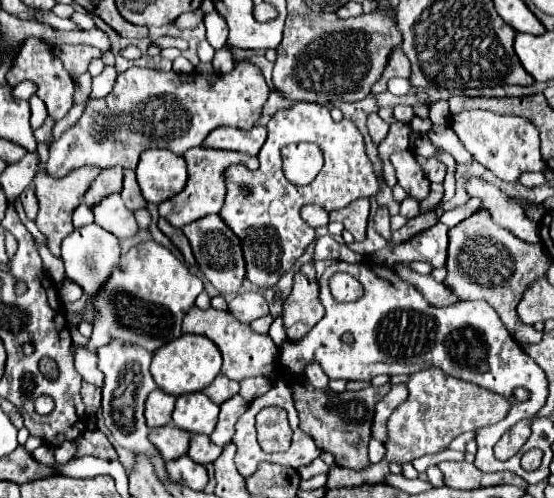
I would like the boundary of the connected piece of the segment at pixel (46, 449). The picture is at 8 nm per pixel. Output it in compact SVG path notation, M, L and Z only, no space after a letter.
M43 444L32 452L32 456L42 464L54 465L56 463L54 459L54 449L55 448L53 446Z

